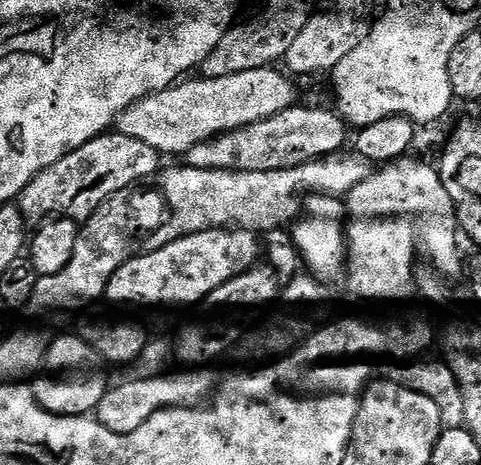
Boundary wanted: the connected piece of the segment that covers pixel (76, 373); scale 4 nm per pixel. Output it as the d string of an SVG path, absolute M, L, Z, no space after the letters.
M57 336L48 348L46 365L49 370L52 368L56 373L50 374L49 377L37 376L31 382L31 386L38 403L47 413L59 413L62 417L83 417L99 408L100 400L106 392L105 366L83 336Z

